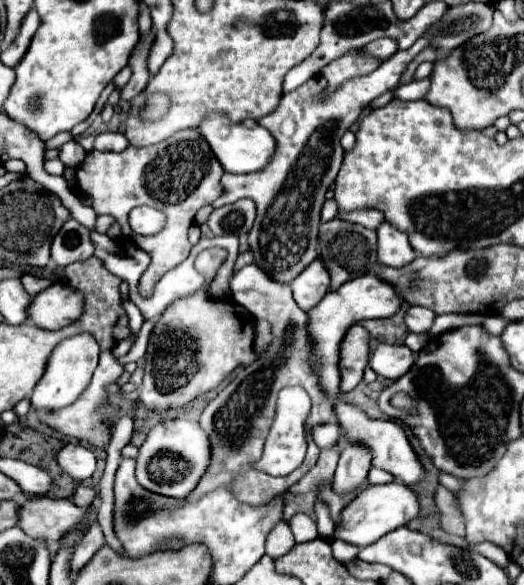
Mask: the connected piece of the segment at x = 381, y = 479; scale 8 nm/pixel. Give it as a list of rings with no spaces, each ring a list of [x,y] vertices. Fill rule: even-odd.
[[[370,468],[368,472],[368,478],[366,478],[370,484],[390,484],[394,480],[392,474],[386,474],[384,470],[378,470],[378,468]]]

